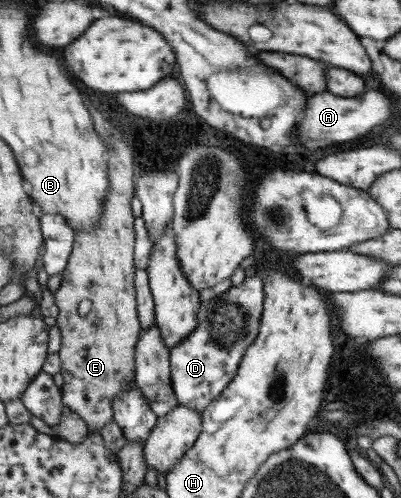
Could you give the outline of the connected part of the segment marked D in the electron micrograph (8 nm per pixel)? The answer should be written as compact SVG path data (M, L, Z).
M245 277L241 285L202 304L198 329L170 351L173 387L180 405L204 411L238 374L239 364L262 326L266 297L263 287L261 277Z

